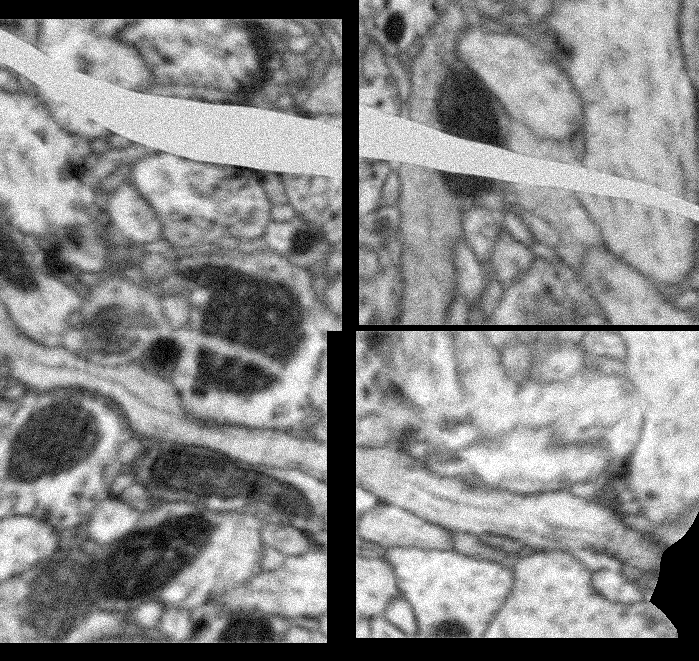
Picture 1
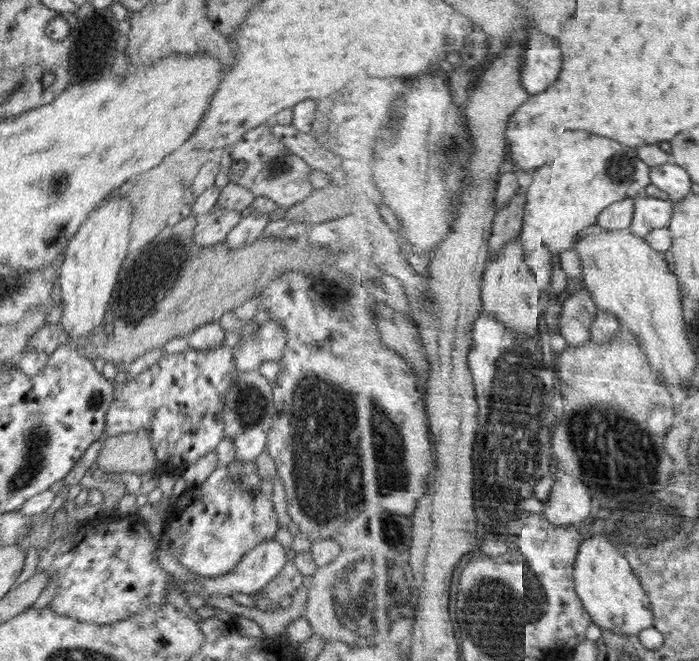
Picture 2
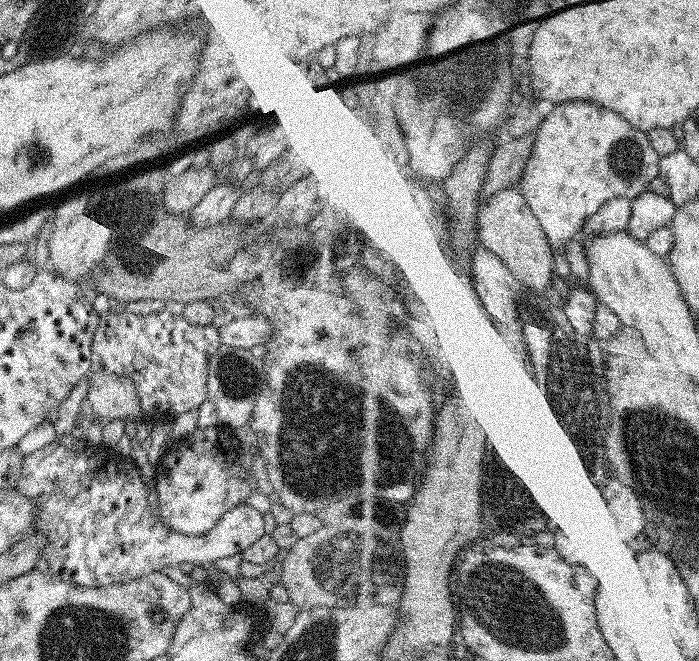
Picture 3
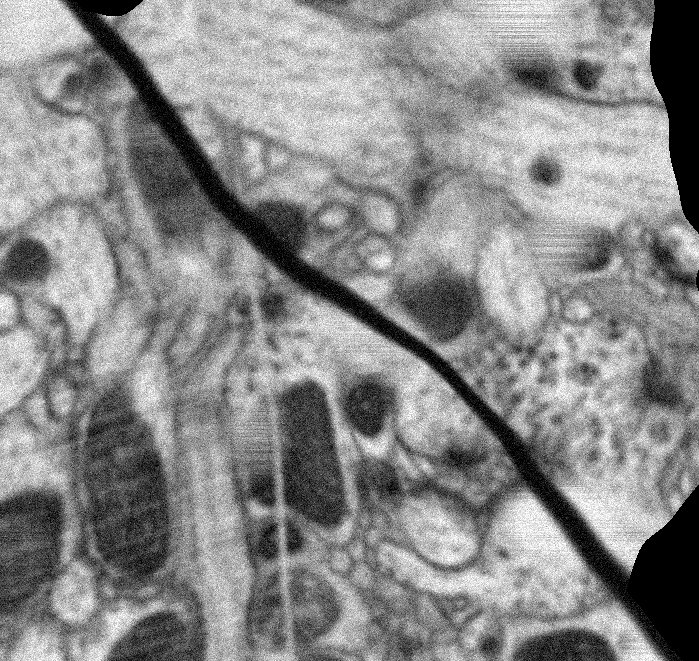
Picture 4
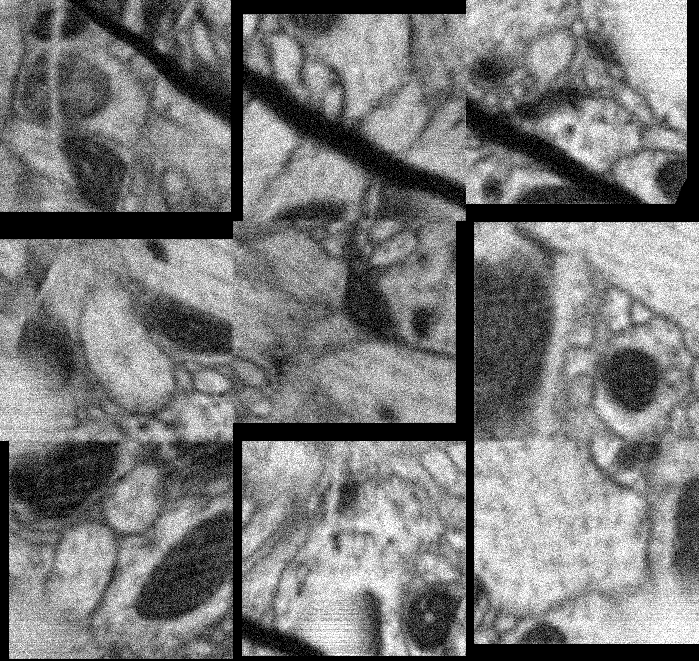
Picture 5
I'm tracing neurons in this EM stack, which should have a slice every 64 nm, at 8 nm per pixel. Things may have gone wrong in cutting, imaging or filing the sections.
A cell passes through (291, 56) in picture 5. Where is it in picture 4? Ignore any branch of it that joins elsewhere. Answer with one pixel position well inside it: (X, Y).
(1, 307)

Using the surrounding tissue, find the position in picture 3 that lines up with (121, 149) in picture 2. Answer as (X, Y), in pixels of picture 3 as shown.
(98, 124)

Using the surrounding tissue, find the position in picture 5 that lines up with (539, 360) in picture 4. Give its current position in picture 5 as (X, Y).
(165, 427)

